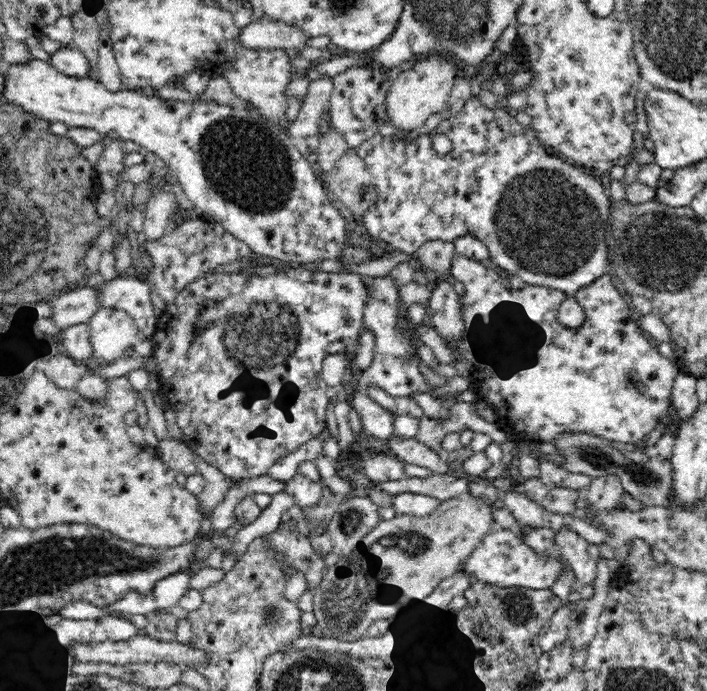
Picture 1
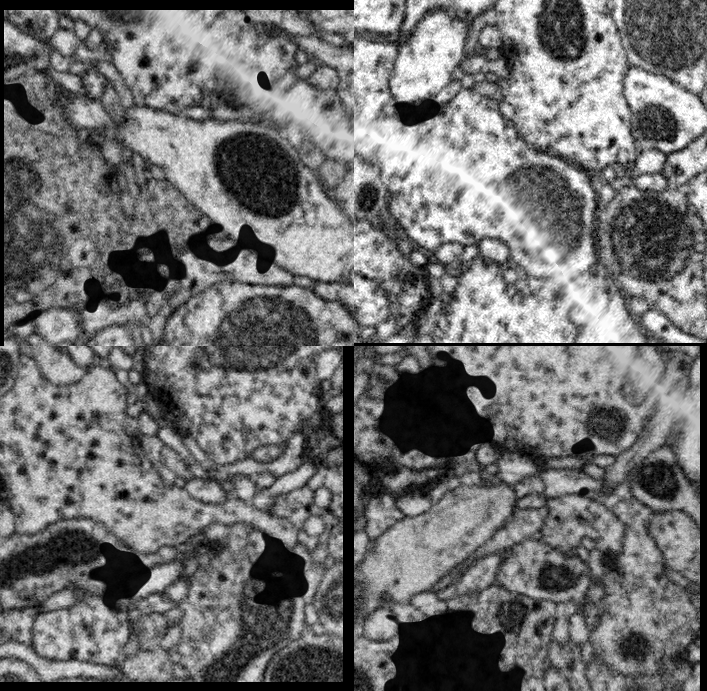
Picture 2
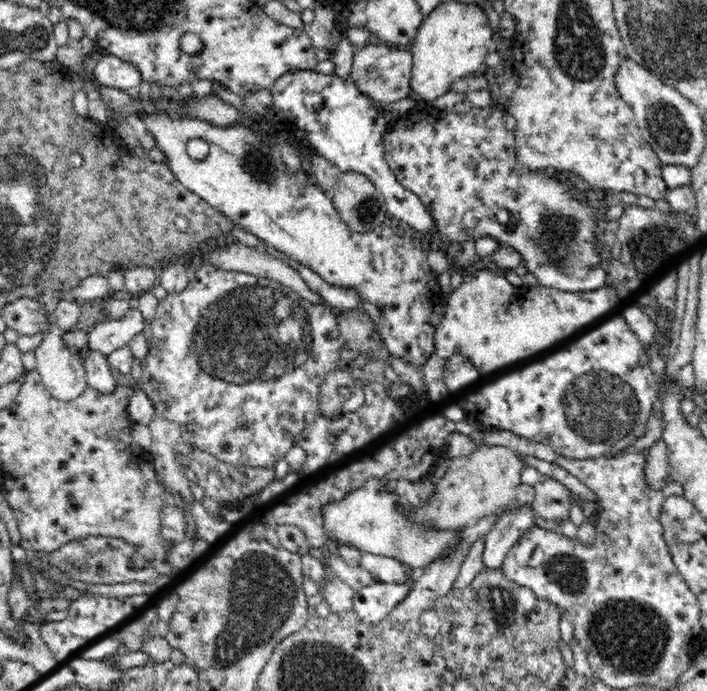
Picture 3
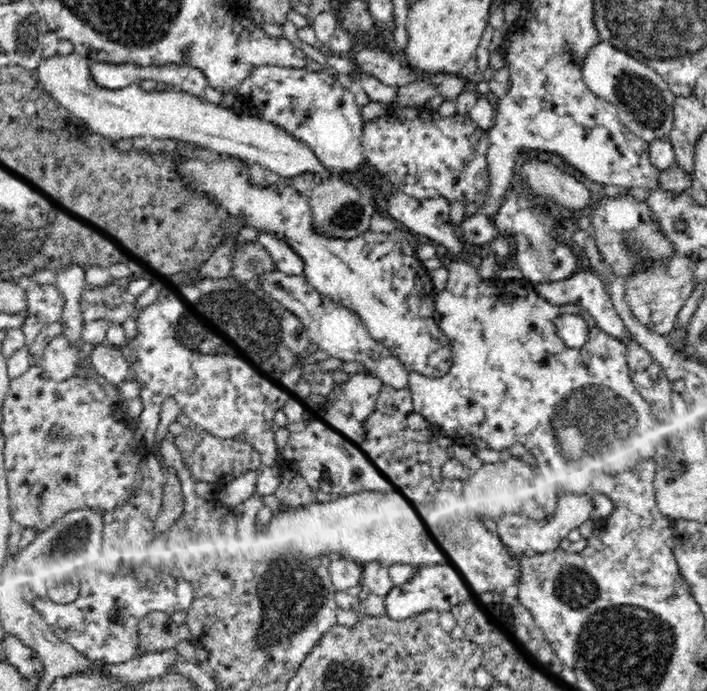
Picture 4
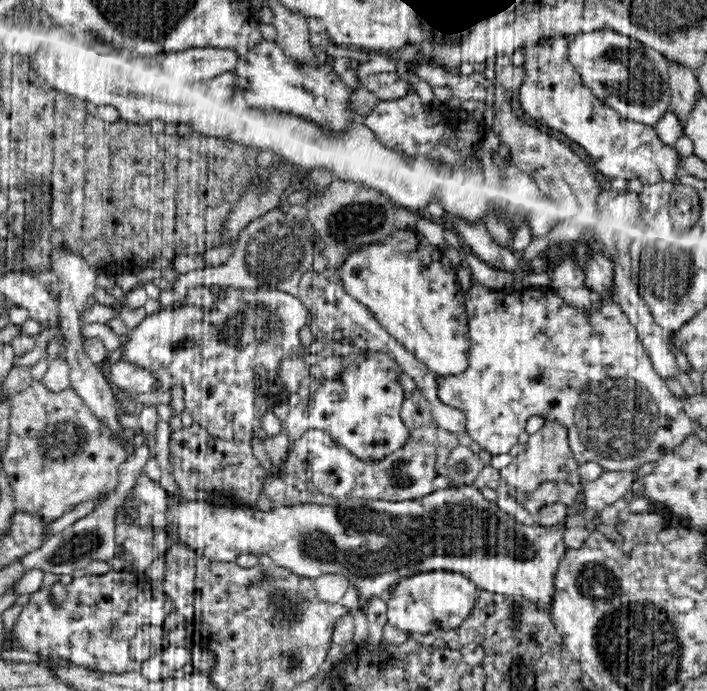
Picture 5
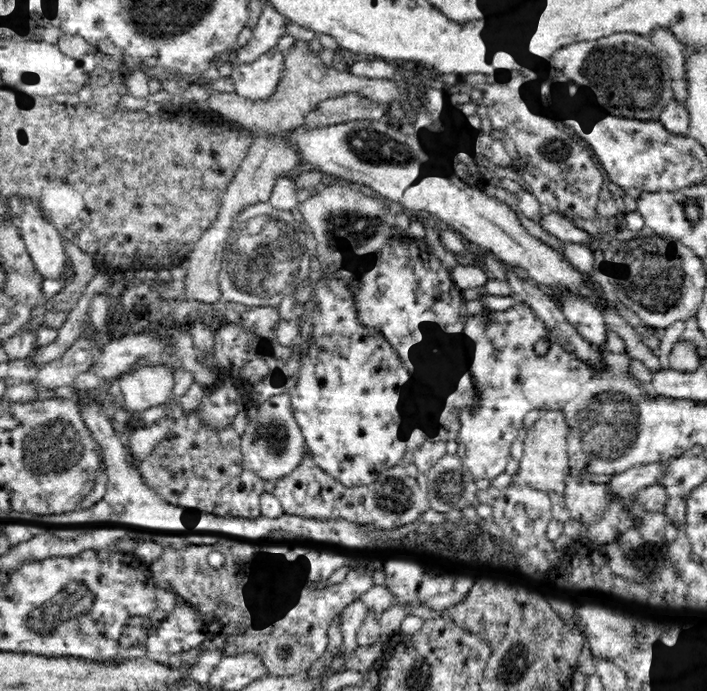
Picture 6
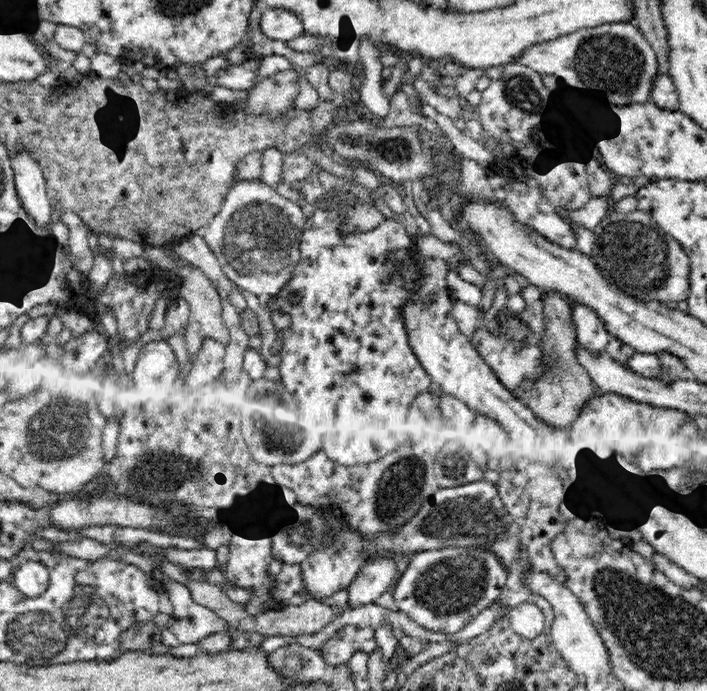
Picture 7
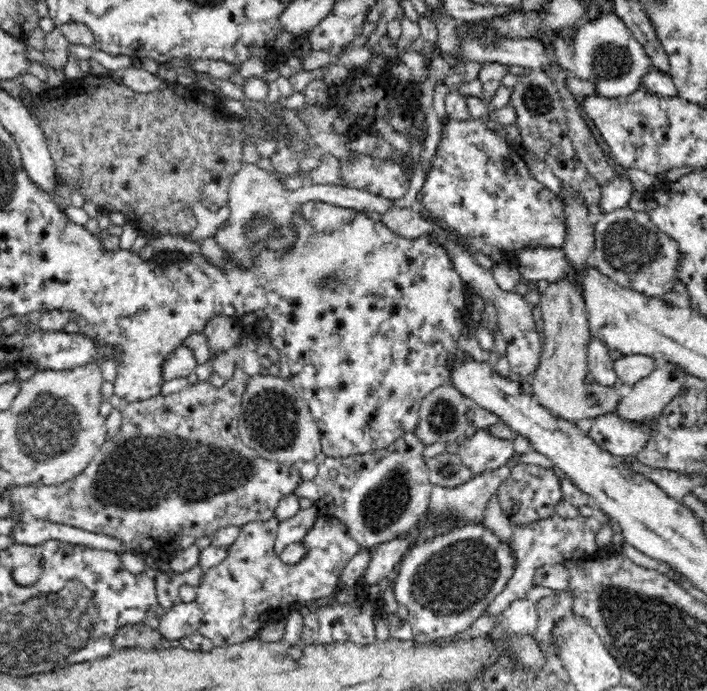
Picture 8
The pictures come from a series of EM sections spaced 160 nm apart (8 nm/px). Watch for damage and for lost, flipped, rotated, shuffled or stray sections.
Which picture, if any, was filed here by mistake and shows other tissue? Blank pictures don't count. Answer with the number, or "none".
none

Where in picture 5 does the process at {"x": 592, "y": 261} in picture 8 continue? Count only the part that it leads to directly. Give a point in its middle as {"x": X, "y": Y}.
{"x": 678, "y": 277}

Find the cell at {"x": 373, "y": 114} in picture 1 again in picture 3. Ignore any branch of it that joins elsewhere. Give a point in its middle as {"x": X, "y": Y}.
{"x": 384, "y": 74}

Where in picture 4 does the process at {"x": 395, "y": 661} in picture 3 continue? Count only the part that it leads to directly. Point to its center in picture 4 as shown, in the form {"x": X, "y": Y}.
{"x": 363, "y": 686}

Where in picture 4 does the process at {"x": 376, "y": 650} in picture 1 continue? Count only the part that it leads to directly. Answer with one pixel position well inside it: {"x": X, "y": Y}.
{"x": 520, "y": 535}

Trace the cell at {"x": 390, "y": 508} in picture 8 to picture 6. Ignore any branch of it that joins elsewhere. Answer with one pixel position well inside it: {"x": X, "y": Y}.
{"x": 400, "y": 496}

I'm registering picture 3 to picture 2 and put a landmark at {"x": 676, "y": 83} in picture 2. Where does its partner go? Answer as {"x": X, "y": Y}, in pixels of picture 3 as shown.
{"x": 689, "y": 101}

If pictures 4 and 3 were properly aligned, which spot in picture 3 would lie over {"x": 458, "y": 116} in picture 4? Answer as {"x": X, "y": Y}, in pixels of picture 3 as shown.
{"x": 475, "y": 116}

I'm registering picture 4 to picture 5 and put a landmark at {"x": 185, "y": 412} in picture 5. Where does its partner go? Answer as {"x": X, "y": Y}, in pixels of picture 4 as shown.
{"x": 181, "y": 400}

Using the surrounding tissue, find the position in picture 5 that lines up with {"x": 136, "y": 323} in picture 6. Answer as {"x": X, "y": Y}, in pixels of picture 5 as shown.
{"x": 146, "y": 313}

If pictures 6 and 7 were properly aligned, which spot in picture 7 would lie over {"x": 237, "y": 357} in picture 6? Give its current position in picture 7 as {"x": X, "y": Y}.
{"x": 233, "y": 343}

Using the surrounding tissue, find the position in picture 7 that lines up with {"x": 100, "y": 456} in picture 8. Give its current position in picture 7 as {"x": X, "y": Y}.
{"x": 106, "y": 456}

